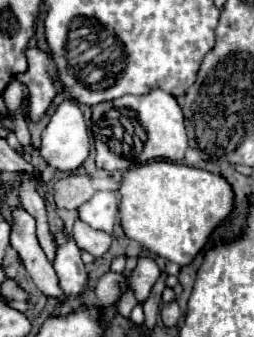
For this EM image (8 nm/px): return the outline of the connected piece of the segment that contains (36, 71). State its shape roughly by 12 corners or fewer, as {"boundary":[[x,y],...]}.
{"boundary":[[39,47],[27,49],[29,117],[37,121],[55,97],[53,61]]}

